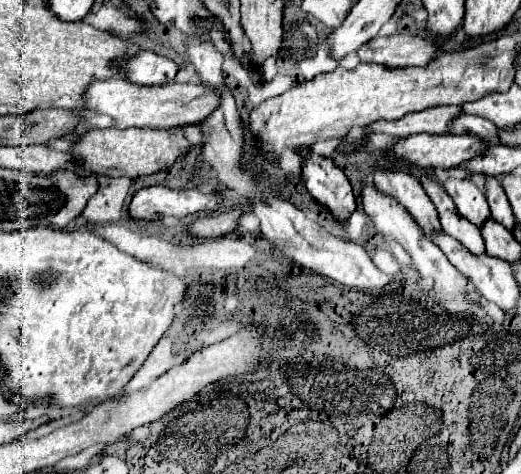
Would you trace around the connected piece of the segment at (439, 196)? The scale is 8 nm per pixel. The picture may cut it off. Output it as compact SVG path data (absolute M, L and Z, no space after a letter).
M422 176L422 186L424 186L426 194L430 196L430 200L434 202L434 206L438 210L444 234L460 240L460 244L464 244L470 250L470 254L476 254L476 256L486 254L484 238L480 234L480 228L474 226L472 222L464 220L464 216L458 214L456 204L446 194L446 190L440 184L436 184L432 178L428 178L428 176Z

